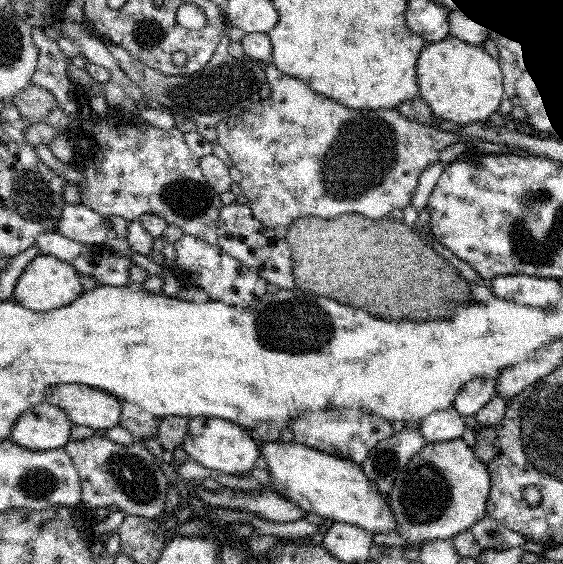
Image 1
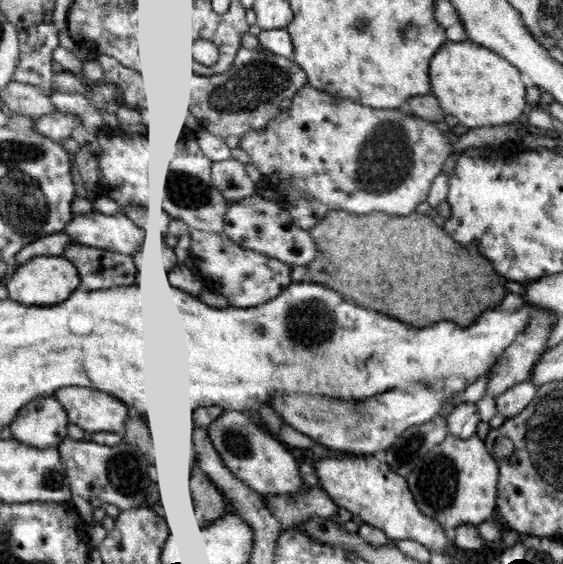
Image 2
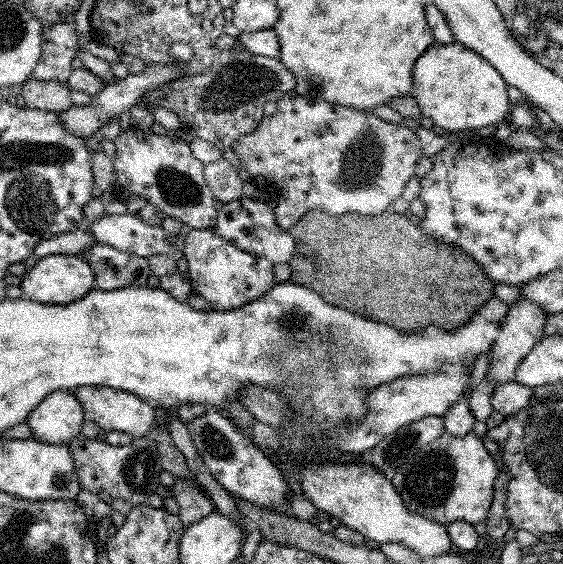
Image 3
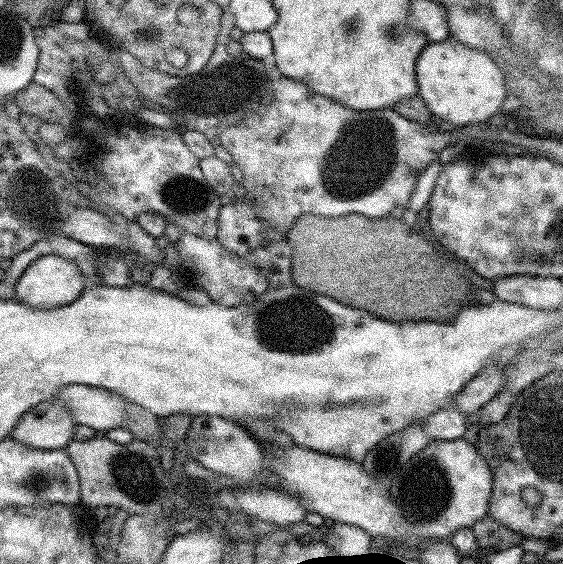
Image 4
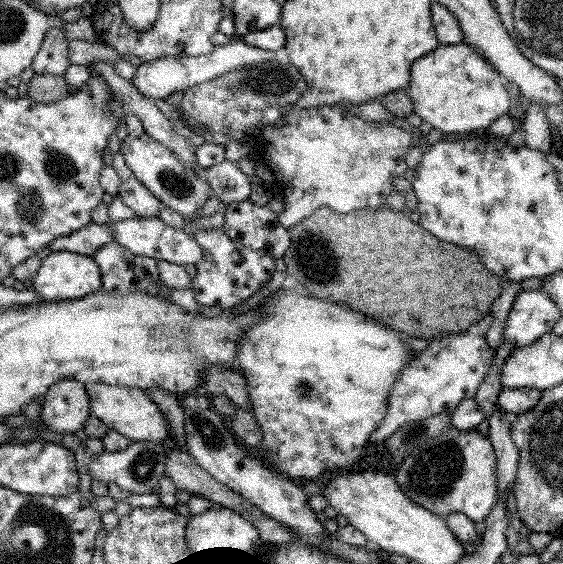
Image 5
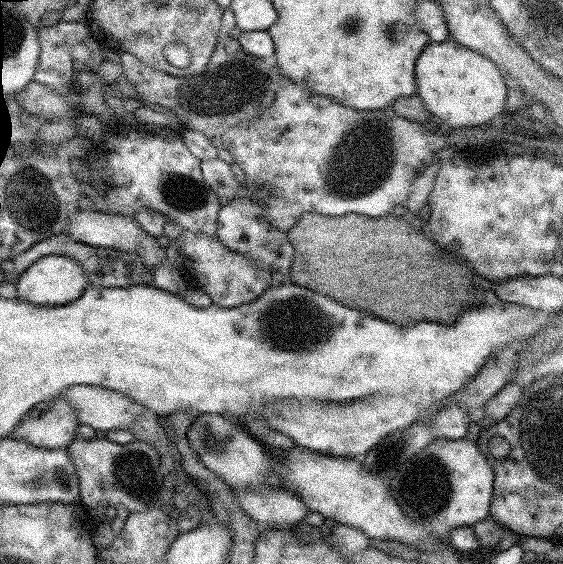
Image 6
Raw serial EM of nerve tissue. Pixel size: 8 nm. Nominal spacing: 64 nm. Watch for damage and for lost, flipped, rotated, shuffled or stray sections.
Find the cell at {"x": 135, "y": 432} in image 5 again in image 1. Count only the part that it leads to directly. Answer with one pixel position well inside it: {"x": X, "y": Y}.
{"x": 90, "y": 409}

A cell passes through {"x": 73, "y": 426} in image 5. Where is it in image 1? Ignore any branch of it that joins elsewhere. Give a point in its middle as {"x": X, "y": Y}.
{"x": 44, "y": 427}

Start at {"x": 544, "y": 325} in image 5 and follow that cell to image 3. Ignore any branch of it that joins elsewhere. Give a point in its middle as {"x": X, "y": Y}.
{"x": 522, "y": 326}

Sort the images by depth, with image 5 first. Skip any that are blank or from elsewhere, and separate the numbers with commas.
5, 3, 2, 6, 4, 1

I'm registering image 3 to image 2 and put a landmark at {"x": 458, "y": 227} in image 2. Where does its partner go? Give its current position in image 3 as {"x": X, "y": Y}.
{"x": 437, "y": 228}

